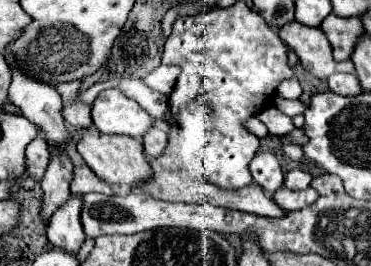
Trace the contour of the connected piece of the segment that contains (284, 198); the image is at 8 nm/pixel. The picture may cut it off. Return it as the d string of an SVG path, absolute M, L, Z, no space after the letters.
M309 186L307 190L303 190L303 192L293 192L293 190L281 188L281 190L277 190L277 192L273 194L274 202L287 212L312 204L318 197L319 194L317 190L311 188L311 186Z

